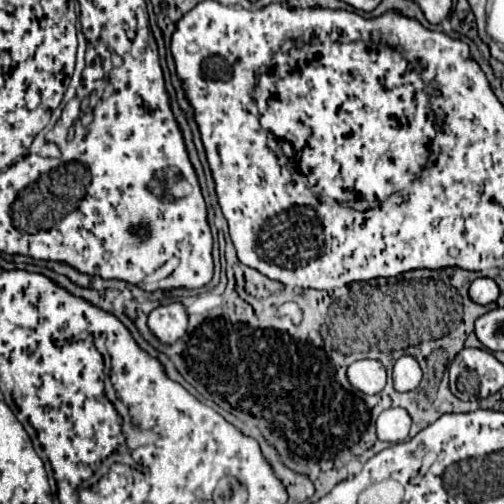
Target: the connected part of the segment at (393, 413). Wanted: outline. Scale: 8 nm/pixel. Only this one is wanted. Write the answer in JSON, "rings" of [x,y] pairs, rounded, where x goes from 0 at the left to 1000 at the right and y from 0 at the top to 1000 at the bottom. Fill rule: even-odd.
{"rings":[[[772,810],[748,829],[748,869],[760,877],[796,877],[815,849],[815,825],[800,810]]]}

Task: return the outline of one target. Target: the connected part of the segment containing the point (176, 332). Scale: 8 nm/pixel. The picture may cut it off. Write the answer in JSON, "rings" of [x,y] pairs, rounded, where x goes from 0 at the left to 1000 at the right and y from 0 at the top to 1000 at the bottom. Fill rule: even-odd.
{"rings":[[[351,599],[315,607],[296,623],[292,647],[323,683],[343,683],[371,659],[371,615]]]}

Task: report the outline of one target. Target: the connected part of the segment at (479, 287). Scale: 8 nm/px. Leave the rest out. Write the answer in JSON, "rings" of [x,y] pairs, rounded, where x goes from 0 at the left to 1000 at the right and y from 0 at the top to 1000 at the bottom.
{"rings":[[[946,552],[946,556],[935,560],[931,591],[935,591],[938,599],[946,599],[946,603],[966,607],[966,603],[974,603],[974,599],[986,595],[990,579],[994,579],[994,575],[990,575],[990,567],[982,563],[982,556],[974,556],[974,552]]]}

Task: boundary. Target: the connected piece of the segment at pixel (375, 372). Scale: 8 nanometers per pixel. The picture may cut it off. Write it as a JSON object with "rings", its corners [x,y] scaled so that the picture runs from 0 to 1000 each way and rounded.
{"rings":[[[708,714],[692,726],[696,766],[720,782],[748,782],[764,770],[764,734],[752,714]]]}

